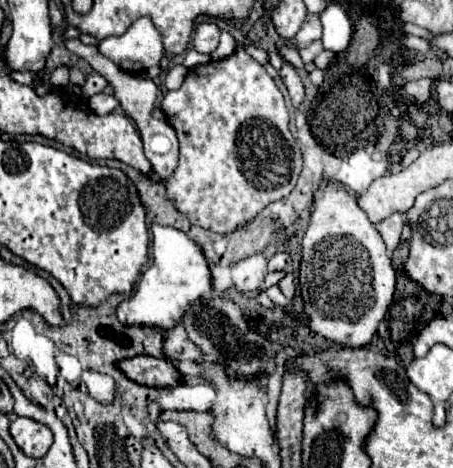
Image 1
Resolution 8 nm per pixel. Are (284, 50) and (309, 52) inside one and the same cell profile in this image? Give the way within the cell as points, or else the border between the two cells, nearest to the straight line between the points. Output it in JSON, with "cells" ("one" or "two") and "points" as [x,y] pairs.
{"cells":"two","points":[[293,44],[295,50],[297,50],[297,52],[301,55],[302,61],[304,63]]}

